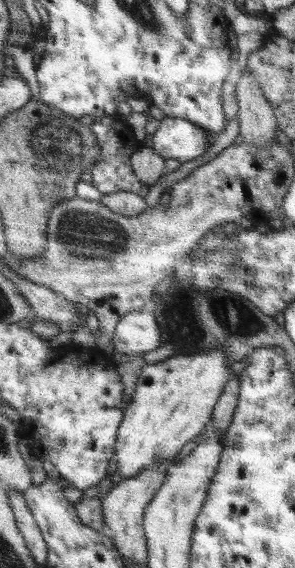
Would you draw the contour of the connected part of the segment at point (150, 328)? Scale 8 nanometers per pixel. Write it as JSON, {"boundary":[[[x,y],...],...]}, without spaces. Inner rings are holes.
{"boundary":[[[141,309],[128,312],[118,320],[112,343],[115,351],[141,355],[157,349],[161,336],[153,312]]]}

